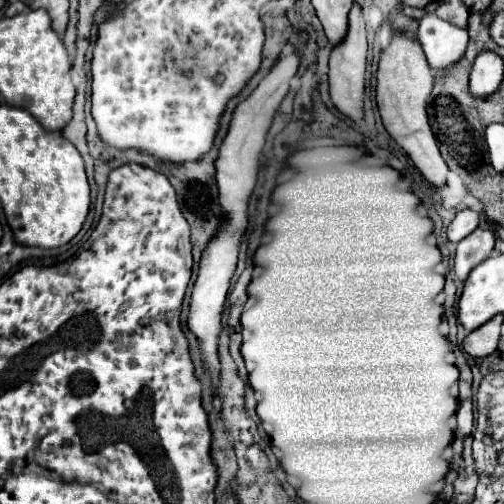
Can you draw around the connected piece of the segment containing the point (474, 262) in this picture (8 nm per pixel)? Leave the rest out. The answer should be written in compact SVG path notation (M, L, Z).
M475 229L471 235L467 235L463 241L457 243L455 259L453 259L453 271L459 281L465 281L473 267L483 263L495 245L495 237L487 229Z

